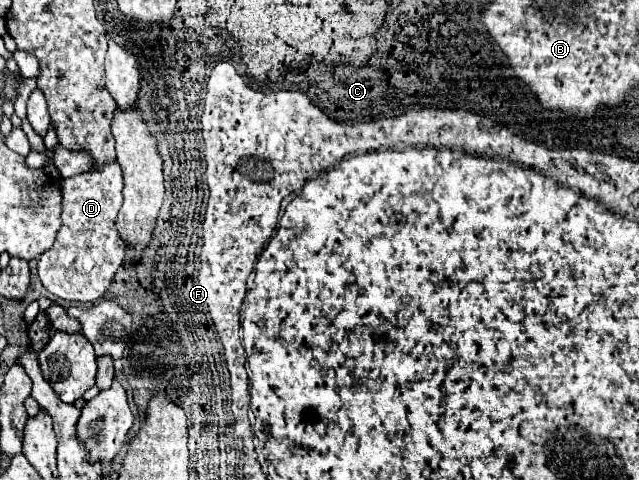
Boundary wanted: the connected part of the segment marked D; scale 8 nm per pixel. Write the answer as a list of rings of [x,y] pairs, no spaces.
[[[117,160],[103,164],[99,170],[63,180],[63,224],[53,248],[43,252],[37,262],[39,278],[47,292],[73,302],[95,302],[107,292],[119,266],[123,266],[127,248],[127,242],[115,228],[115,218],[123,202],[121,188],[123,178]]]

